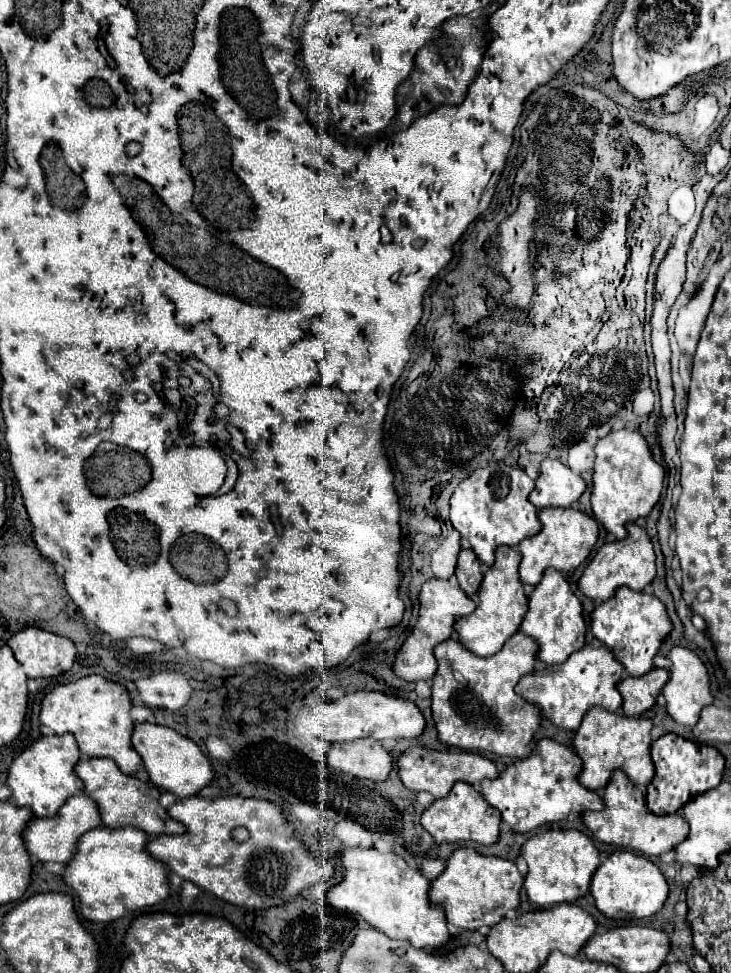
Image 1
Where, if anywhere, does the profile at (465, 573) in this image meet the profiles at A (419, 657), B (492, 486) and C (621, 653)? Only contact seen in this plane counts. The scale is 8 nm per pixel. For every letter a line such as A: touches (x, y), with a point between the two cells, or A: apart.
A: touches (462, 588)
B: touches (477, 558)
C: apart

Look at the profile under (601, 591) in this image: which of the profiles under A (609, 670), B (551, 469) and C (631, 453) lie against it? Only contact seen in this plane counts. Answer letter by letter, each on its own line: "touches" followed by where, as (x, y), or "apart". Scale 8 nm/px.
A: apart
B: apart
C: touches (626, 530)

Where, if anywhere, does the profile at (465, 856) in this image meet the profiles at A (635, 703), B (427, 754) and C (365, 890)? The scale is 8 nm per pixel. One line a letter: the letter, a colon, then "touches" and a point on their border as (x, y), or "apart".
A: apart
B: apart
C: touches (435, 905)

